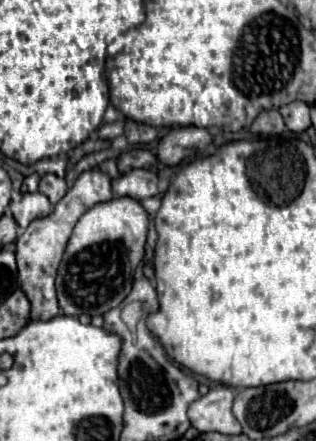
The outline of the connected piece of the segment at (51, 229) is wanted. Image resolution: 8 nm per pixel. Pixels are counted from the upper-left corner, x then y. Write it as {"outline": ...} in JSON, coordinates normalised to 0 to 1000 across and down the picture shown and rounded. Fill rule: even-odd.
{"outline":[[[272,385],[241,404],[234,422],[171,467],[171,476],[152,490],[108,499],[82,517],[82,526],[51,544],[57,635],[63,635],[70,662],[82,667],[89,685],[95,685],[95,726],[158,726],[190,707],[184,680],[177,680],[177,658],[171,658],[171,630],[177,630],[177,612],[196,590],[196,576],[209,567],[209,549],[266,481],[278,481],[291,467],[304,467],[316,458],[342,458],[354,449],[361,449],[354,408],[316,385]]]}

